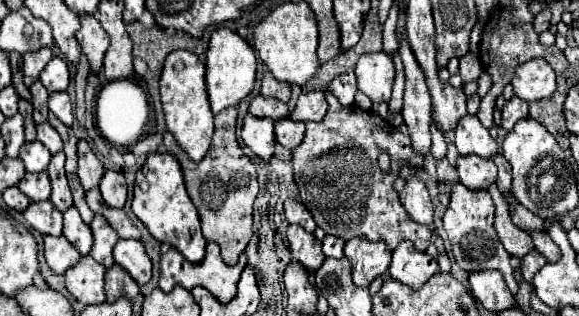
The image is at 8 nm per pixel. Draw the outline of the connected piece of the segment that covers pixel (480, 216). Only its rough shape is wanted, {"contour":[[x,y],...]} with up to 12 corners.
{"contour":[[450,183],[444,229],[464,271],[518,283],[488,191]]}

